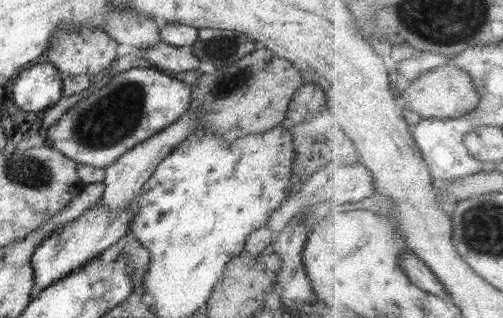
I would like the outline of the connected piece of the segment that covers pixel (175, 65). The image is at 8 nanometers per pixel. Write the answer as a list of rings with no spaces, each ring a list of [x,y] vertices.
[[[163,42],[139,52],[139,55],[147,57],[153,68],[172,75],[199,69],[201,64],[191,47],[177,47]]]

